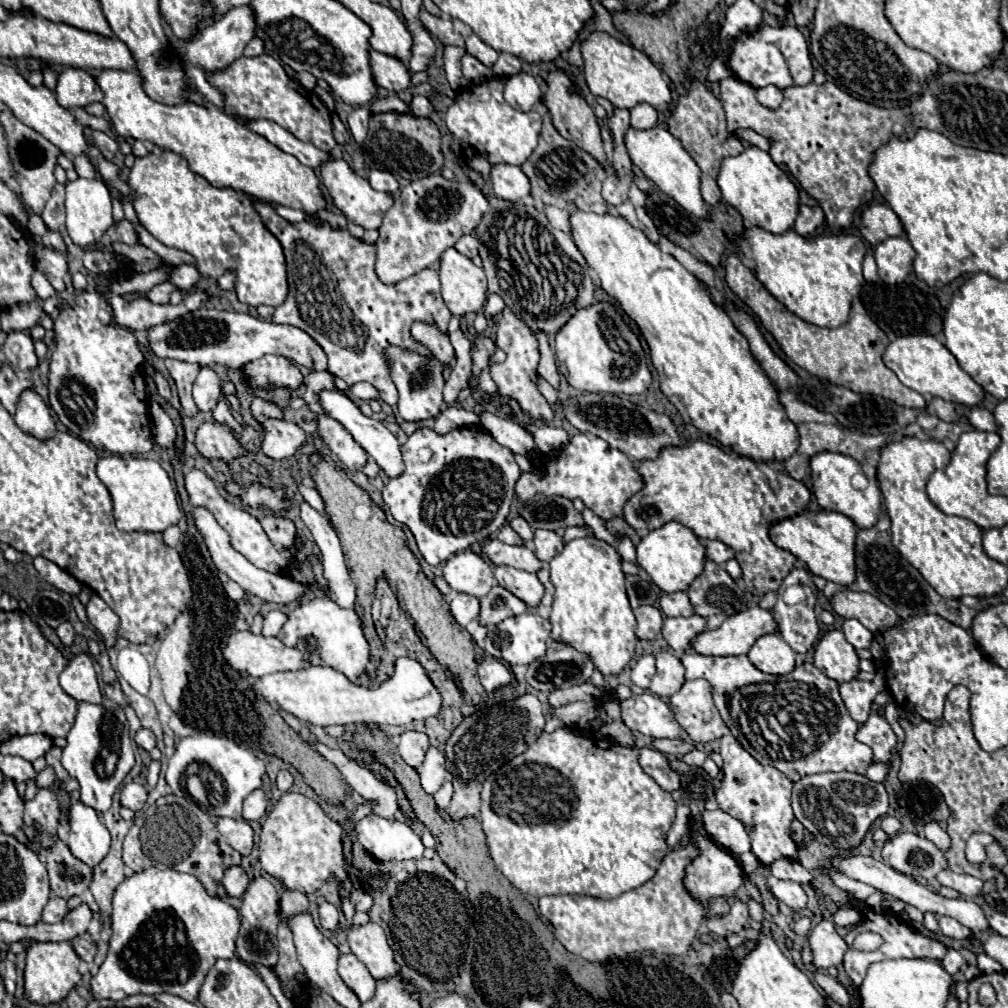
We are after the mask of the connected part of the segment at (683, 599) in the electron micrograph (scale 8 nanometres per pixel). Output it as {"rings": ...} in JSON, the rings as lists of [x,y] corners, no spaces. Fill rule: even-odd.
{"rings":[[[674,592],[674,594],[662,594],[660,596],[660,608],[664,616],[692,616],[692,604],[686,596],[686,592]]]}

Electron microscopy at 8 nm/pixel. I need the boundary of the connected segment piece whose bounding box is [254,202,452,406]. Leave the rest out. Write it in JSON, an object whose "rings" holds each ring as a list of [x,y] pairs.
{"rings":[[[254,202],[254,208],[260,214],[264,226],[282,244],[286,264],[288,264],[290,292],[288,292],[286,302],[276,308],[272,320],[278,324],[290,324],[296,328],[302,328],[304,332],[308,332],[324,348],[324,352],[328,356],[328,372],[330,374],[342,378],[348,386],[352,386],[356,382],[370,382],[380,392],[380,398],[386,404],[394,406],[398,402],[398,392],[390,378],[390,372],[388,372],[390,368],[388,368],[388,362],[386,362],[382,350],[388,348],[390,344],[394,344],[394,346],[402,346],[402,348],[414,350],[418,354],[430,356],[430,350],[410,336],[410,324],[416,320],[436,322],[438,328],[442,332],[446,332],[446,326],[448,326],[448,320],[452,314],[440,296],[438,272],[434,268],[426,268],[426,270],[418,272],[416,276],[410,276],[394,286],[386,286],[378,280],[378,276],[374,272],[376,246],[350,236],[346,230],[334,230],[328,222],[324,222],[320,226],[314,226],[310,222],[292,224],[292,222],[280,218],[276,214],[274,206],[266,204],[266,202]]]}

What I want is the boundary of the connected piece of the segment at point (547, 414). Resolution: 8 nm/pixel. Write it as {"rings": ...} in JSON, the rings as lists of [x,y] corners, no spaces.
{"rings":[[[504,308],[501,315],[502,320],[497,322],[495,342],[500,349],[505,351],[506,360],[502,364],[492,366],[492,380],[498,386],[498,398],[512,398],[520,404],[522,412],[526,412],[530,418],[552,422],[554,420],[552,408],[550,404],[546,404],[546,398],[538,390],[538,370],[536,370],[538,360],[540,360],[538,342],[532,330],[528,328],[528,324],[524,324],[524,320],[520,320],[510,308]]]}

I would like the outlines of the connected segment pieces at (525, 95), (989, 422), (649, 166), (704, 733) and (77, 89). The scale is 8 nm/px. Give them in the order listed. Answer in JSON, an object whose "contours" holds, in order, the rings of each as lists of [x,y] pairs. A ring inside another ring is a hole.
{"contours":[[[[520,72],[520,74],[506,78],[504,98],[512,108],[516,108],[520,112],[528,112],[528,110],[532,110],[534,104],[542,102],[542,92],[530,74]]],[[[982,406],[972,408],[968,420],[970,420],[970,424],[972,424],[974,428],[980,428],[980,430],[996,430],[996,428],[998,428],[996,422],[994,422],[992,412],[986,410],[986,408],[982,408]]],[[[630,128],[626,134],[626,148],[632,158],[632,162],[644,172],[646,178],[650,178],[664,194],[672,196],[686,212],[698,216],[698,218],[708,218],[708,204],[704,202],[700,194],[700,168],[692,160],[692,156],[682,148],[680,140],[674,138],[668,130],[664,128],[650,128],[650,130],[634,130]]],[[[688,680],[670,698],[670,708],[676,722],[696,744],[718,740],[730,732],[712,702],[710,684],[706,680]]],[[[66,68],[58,76],[56,96],[58,102],[68,110],[104,100],[104,92],[96,84],[94,76],[82,68]]]]}

